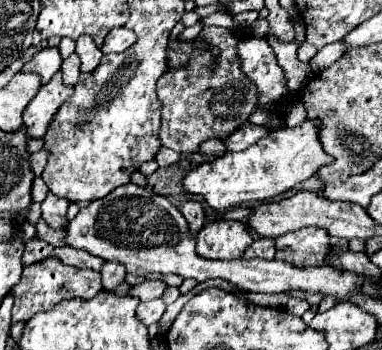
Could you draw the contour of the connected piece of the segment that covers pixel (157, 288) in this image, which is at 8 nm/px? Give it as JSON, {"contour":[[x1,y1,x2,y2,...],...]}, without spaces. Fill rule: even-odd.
{"contour":[[146,280,146,282,138,284,138,286,132,286,130,292,128,292,128,296,136,296,136,298,140,298,142,302,146,302,146,300,160,298,164,290,166,290,166,284,164,284,164,282,160,282,160,280,150,280,150,282,148,282,148,280]]}

